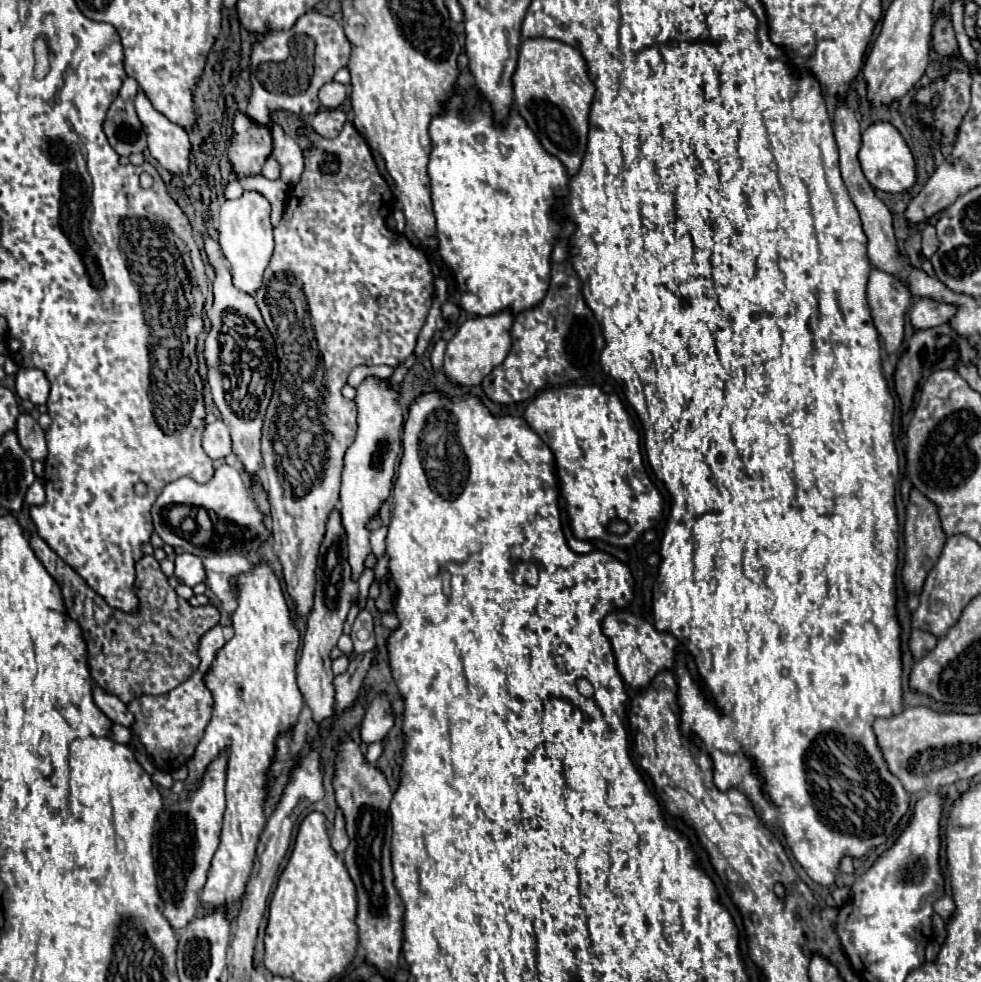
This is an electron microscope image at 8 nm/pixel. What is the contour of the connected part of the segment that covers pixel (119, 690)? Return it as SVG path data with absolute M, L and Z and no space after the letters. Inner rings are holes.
M33 535L31 547L49 575L59 583L69 615L81 625L89 647L91 675L97 687L119 697L127 705L141 695L169 693L193 675L199 667L199 639L219 623L219 609L213 605L193 607L187 599L181 599L167 583L167 575L161 571L155 557L145 555L135 567L135 593L141 607L137 613L129 615L111 609L41 537Z

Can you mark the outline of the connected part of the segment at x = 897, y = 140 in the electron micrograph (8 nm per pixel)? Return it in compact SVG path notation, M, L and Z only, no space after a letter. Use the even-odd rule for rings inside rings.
M875 123L863 131L861 141L863 145L859 151L859 163L873 187L885 193L903 193L915 183L915 161L897 127L891 123Z

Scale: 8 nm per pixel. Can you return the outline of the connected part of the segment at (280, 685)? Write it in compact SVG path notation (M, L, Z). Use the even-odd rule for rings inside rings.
M259 563L249 573L243 573L239 583L239 607L233 613L235 637L217 653L217 661L205 675L207 687L213 693L213 719L207 725L205 737L197 745L193 759L187 763L187 789L193 789L207 763L219 755L219 749L231 749L221 843L213 857L209 879L201 891L201 909L205 913L223 903L239 907L239 899L251 875L259 833L267 821L265 777L269 763L273 761L275 737L297 723L303 707L303 697L295 681L299 633L293 627L279 579L269 565Z

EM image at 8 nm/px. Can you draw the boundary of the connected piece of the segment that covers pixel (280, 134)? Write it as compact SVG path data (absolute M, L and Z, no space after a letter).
M269 123L269 129L273 133L273 157L281 163L281 181L289 187L295 187L301 181L301 175L305 171L305 157L301 147L295 139L285 135L281 125Z

